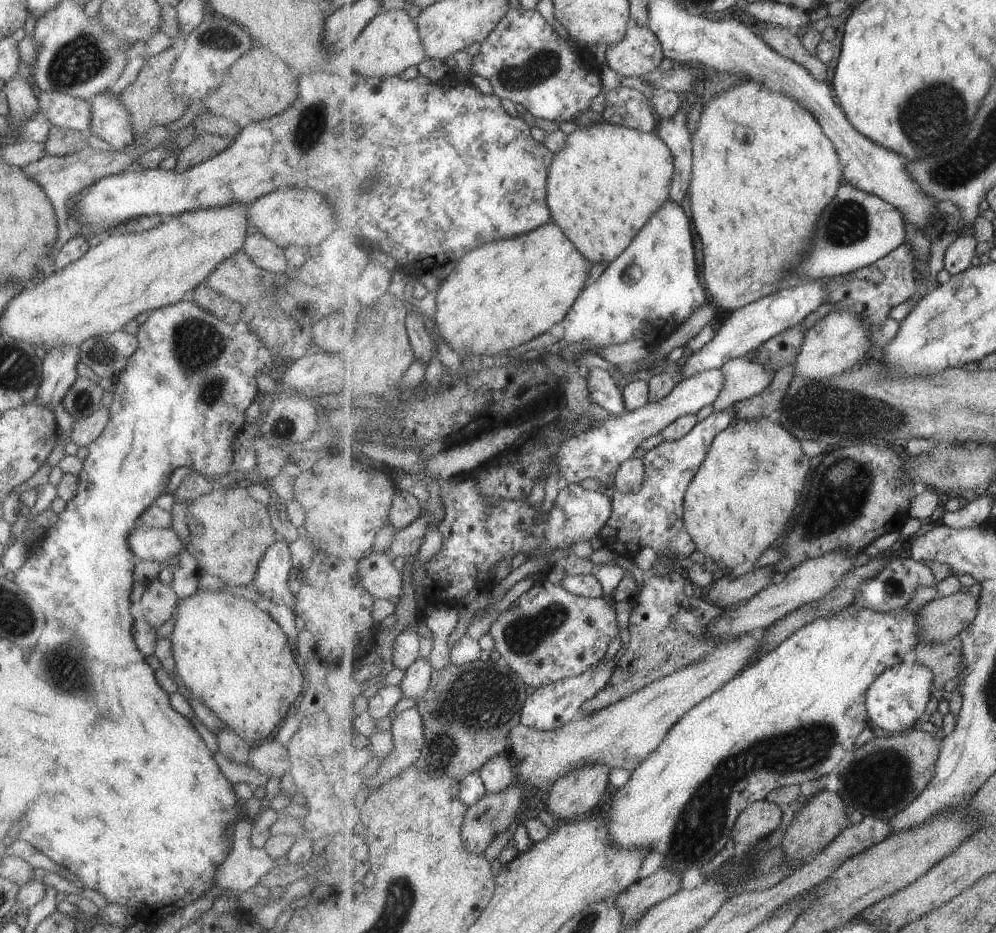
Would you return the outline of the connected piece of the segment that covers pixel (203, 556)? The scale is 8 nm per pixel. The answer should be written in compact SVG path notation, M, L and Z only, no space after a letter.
M236 486L214 488L192 500L175 499L175 496L171 498L170 529L177 534L182 548L193 556L200 573L219 578L223 585L234 588L247 586L255 579L258 560L261 559L263 552L276 542L265 505L251 498L245 489Z

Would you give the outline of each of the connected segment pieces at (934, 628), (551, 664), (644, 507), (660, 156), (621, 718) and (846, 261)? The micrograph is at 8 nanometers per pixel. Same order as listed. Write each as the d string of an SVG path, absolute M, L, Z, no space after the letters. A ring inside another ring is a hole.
M959 592L947 597L940 596L919 609L922 624L922 643L945 643L960 635L978 618L979 596Z
M542 578L534 588L517 598L498 616L489 632L494 637L501 660L516 671L527 685L537 690L544 685L557 683L560 679L584 674L599 663L607 654L611 638L619 635L618 623L617 612L611 600L573 595L560 585L551 584Z
M735 405L721 411L713 410L686 436L675 441L663 440L656 448L645 452L645 475L640 488L630 493L614 488L612 514L599 534L598 541L602 542L602 546L631 559L648 547L659 555L674 553L679 558L689 557L698 550L684 521L686 491L698 474L707 452L710 452L715 436L726 430L735 418Z
M600 120L596 124L582 126L572 134L567 135L565 147L554 154L554 162L550 167L549 180L547 182L547 201L550 206L551 217L553 221L563 230L568 240L571 240L575 247L585 256L585 259L591 264L603 264L607 266L615 261L620 255L623 255L639 235L639 232L647 225L651 216L658 211L663 204L670 200L670 187L674 178L674 154L667 147L665 141L658 136L657 132L645 133L624 125Z
M756 629L751 633L741 635L719 643L703 659L690 663L687 667L655 681L651 685L640 689L627 699L613 704L611 707L580 716L565 727L555 731L539 731L528 728L520 723L511 733L513 753L519 760L519 778L521 782L529 782L541 788L552 788L564 775L587 764L604 764L613 768L627 769L633 773L649 756L666 740L668 733L678 724L687 712L697 704L706 700L711 694L720 690L725 684L734 680L743 670L755 662L760 649L766 640L765 630Z
M845 182L838 196L831 200L822 213L815 236L817 239L806 256L807 260L799 266L791 266L792 274L796 278L806 276L813 280L831 280L836 276L851 275L861 268L871 266L906 242L906 221L902 212L893 204Z

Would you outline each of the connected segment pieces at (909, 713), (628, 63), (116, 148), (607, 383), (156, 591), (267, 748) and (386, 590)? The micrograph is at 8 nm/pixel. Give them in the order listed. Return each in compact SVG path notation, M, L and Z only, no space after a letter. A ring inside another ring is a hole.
M917 661L913 664L900 663L883 672L867 694L866 708L871 726L893 734L904 733L916 727L920 721L919 716L923 716L933 697L934 679L934 670Z
M647 26L629 28L625 40L611 45L607 65L620 77L647 77L666 58L661 40Z
M103 90L88 100L91 119L87 134L94 135L107 143L112 152L120 152L133 142L134 134L131 131L127 110L123 107L123 102L119 100L119 94L105 95L105 91L109 92L109 90Z
M591 368L587 374L589 398L593 403L607 410L609 414L626 412L626 403L621 385L615 384L613 376L601 368Z
M157 579L145 587L139 604L144 620L157 629L174 616L179 601L170 586Z
M272 737L257 744L251 744L247 752L248 764L260 774L269 777L286 776L290 761L286 748L275 742Z
M373 552L359 561L358 570L362 586L375 598L391 599L400 602L399 594L403 592L403 574L392 564L393 559L386 553Z

